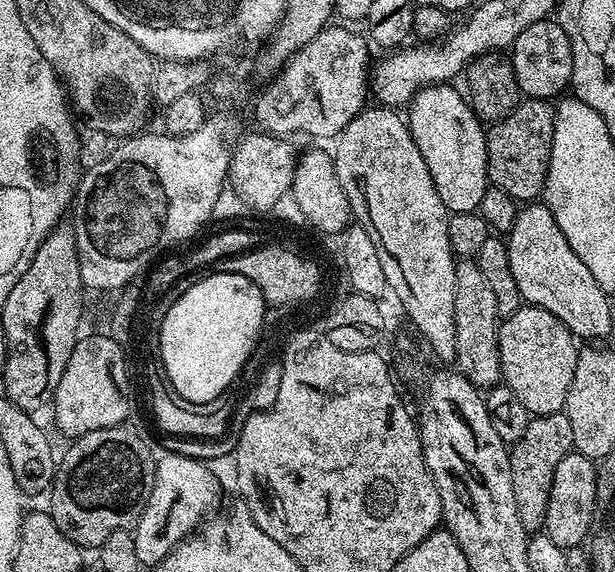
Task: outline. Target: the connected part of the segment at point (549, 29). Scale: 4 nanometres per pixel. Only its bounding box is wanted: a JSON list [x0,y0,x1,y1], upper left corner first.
[508,19,574,99]

